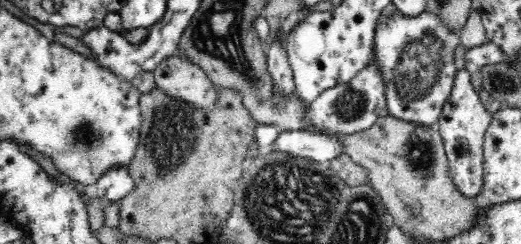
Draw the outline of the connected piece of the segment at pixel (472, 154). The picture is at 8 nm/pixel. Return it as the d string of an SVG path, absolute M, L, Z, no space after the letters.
M462 66L454 80L453 92L445 103L439 117L440 134L445 141L449 159L449 172L454 185L462 196L476 200L483 193L483 141L491 123L491 114L486 110L479 93L470 83L470 74Z

